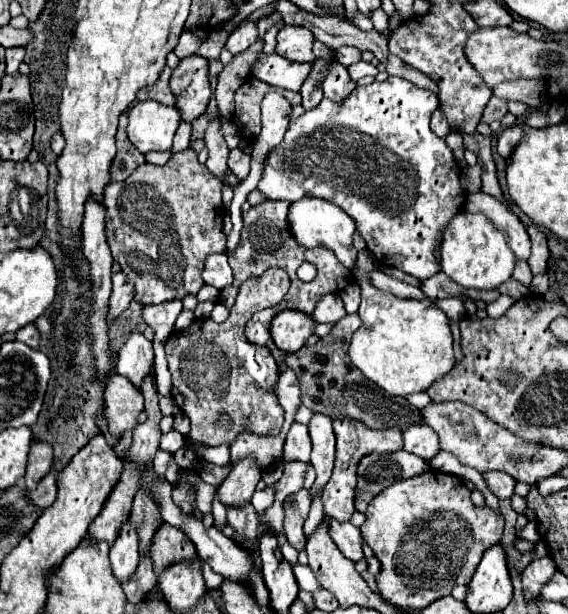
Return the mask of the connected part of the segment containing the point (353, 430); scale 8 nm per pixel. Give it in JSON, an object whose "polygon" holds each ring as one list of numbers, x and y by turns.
{"polygon":[[335,419,333,421,333,431,335,431,335,439,337,439,337,451,335,451,335,467,333,467,333,475,329,485,325,485,321,501,325,507,325,513,335,517,337,521,349,521,349,517,355,513,355,505,353,505,353,497,355,497,355,483,357,483,357,461,365,455,365,453,393,453,403,449,401,445,401,431,399,429,369,429,365,425,361,425,361,421,353,421,353,419]]}

